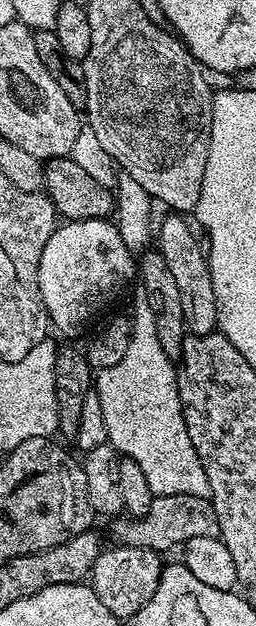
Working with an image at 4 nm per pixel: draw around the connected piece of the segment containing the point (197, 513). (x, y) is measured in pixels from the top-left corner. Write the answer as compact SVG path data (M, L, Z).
M199 495L154 497L147 515L136 519L125 515L114 520L112 525L114 542L117 545L143 547L144 549L156 549L158 551L173 549L176 545L177 548L184 547L191 539L221 536L219 519L215 515L213 502L208 497L200 497Z

